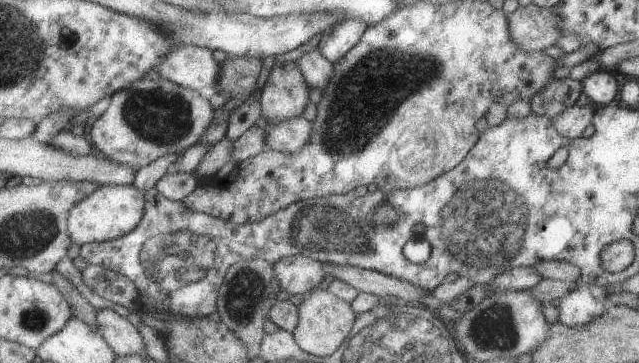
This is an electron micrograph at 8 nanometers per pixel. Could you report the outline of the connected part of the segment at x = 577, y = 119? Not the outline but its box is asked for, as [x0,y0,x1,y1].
[550,103,594,139]

